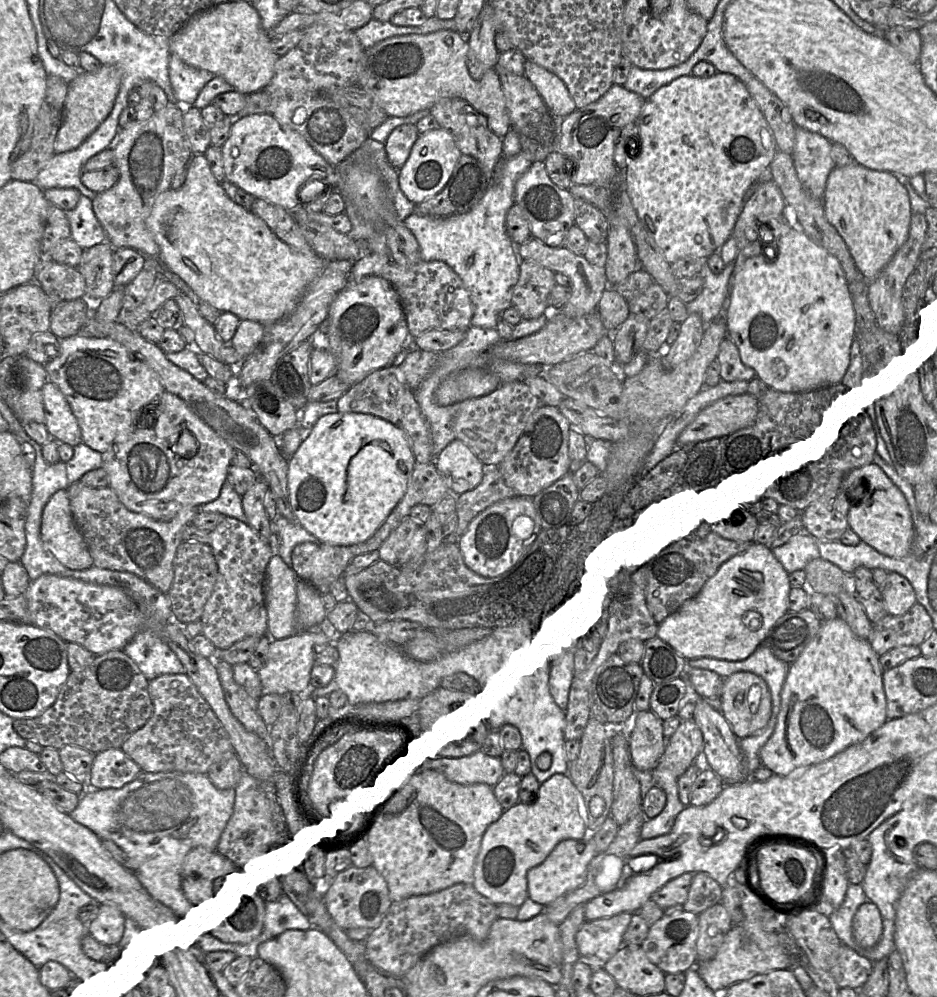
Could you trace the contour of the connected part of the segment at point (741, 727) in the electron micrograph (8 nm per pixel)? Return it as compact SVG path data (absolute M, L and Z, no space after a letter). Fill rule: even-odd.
M736 672L724 678L721 713L738 739L761 733L771 717L771 693L763 678L752 672Z

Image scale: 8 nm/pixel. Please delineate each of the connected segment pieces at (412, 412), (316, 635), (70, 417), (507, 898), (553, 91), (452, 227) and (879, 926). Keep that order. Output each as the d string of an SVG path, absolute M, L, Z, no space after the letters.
M397 365L375 370L361 382L348 388L337 399L338 411L371 414L391 422L406 434L417 463L435 463L433 443L429 425L415 399L414 391L408 386Z
M301 631L281 640L271 640L267 660L257 671L262 685L262 695L284 695L289 692L310 696L310 673L315 664L316 649L334 644L323 631Z
M51 381L41 388L45 425L50 437L73 447L82 442L81 430L71 407L59 387Z
M553 774L540 784L533 803L513 803L502 809L486 827L474 866L474 889L495 905L508 904L520 907L528 898L527 872L541 864L555 846L566 839L589 836L586 817L582 810L581 794L567 774Z
M526 59L524 75L535 87L554 118L564 118L577 109L566 85L554 73Z
M523 152L510 158L504 158L500 178L490 184L486 194L466 213L445 217L412 213L403 220L404 225L411 231L419 244L420 260L442 261L461 278L473 307L471 326L496 329L502 312L512 305L511 287L518 279L519 265L523 259L519 257L517 247L506 233L505 217L509 207L515 203L515 183L530 168L531 164L532 162Z
M867 901L857 909L852 929L853 937L860 947L871 948L878 943L883 932L883 921L874 902Z

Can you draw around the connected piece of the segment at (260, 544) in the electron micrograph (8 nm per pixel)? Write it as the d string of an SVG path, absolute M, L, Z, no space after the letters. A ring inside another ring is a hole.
M225 516L210 532L209 546L218 566L218 574L213 592L200 618L202 634L218 651L223 651L246 637L267 636L265 577L268 563L273 556L272 545L245 522Z

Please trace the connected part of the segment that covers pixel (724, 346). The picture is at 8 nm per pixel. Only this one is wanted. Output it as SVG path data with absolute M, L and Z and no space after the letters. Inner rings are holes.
M728 335L720 344L717 359L721 366L722 380L751 381L757 377L756 371L742 362L738 347Z

